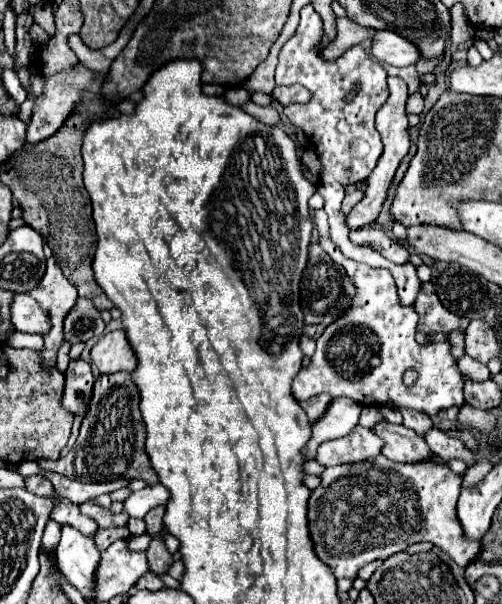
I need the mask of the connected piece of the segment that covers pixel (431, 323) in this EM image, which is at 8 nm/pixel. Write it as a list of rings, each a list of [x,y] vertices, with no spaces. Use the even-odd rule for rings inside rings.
[[[424,283],[420,289],[420,297],[414,303],[418,315],[420,315],[420,323],[418,323],[418,331],[430,335],[430,333],[452,333],[452,331],[466,331],[470,319],[466,317],[456,317],[454,313],[450,313],[440,299],[434,293],[434,285],[432,283]]]

